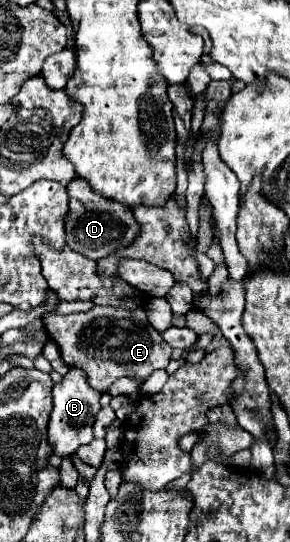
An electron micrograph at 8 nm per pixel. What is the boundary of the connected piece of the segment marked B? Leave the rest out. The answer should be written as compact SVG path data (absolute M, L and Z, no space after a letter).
M70 369L60 383L54 385L54 409L48 423L48 439L54 445L54 453L60 457L76 453L80 445L86 445L94 439L92 435L92 423L96 419L96 413L102 409L100 405L100 391L94 391L88 385L88 377L80 369Z

